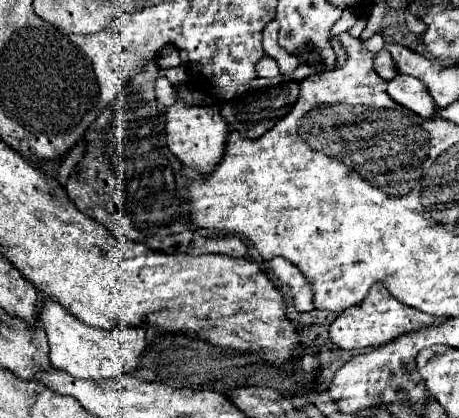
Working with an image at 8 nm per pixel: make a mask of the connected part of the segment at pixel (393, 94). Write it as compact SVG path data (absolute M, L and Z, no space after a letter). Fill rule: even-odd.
M396 74L392 80L388 80L386 92L392 100L396 100L404 108L420 114L422 118L434 118L436 104L420 80L412 78L412 76Z

